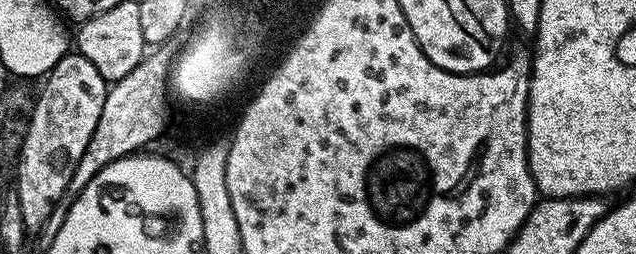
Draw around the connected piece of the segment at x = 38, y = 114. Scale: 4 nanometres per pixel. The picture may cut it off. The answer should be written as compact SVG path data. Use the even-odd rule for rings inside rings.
M78 54L63 56L45 82L47 85L40 96L38 93L31 119L27 121L17 167L17 193L27 234L42 232L49 214L67 196L69 178L73 178L73 170L77 170L77 162L81 162L81 154L85 154L85 146L89 146L89 138L97 130L97 118L101 118L101 106L105 106L109 87L108 81L97 74L97 66Z

